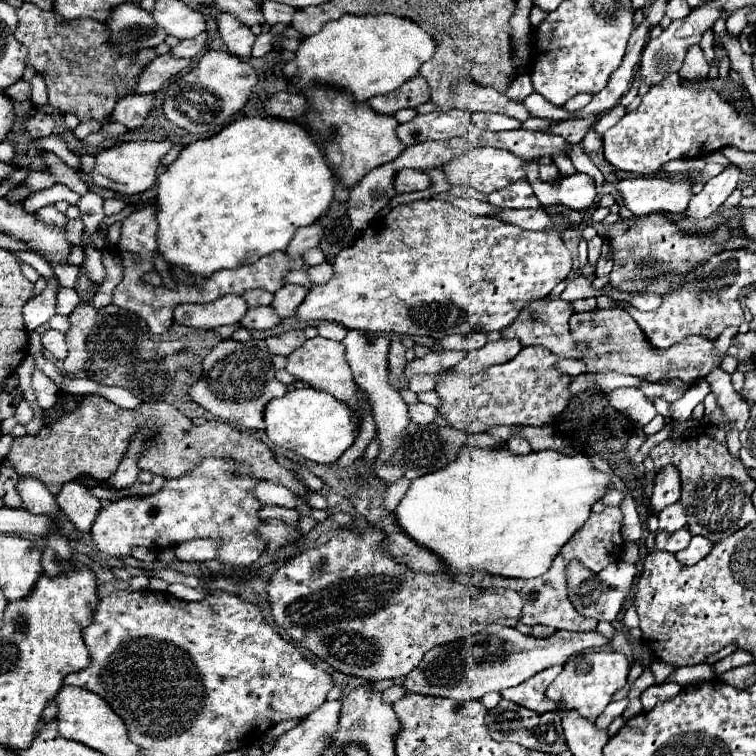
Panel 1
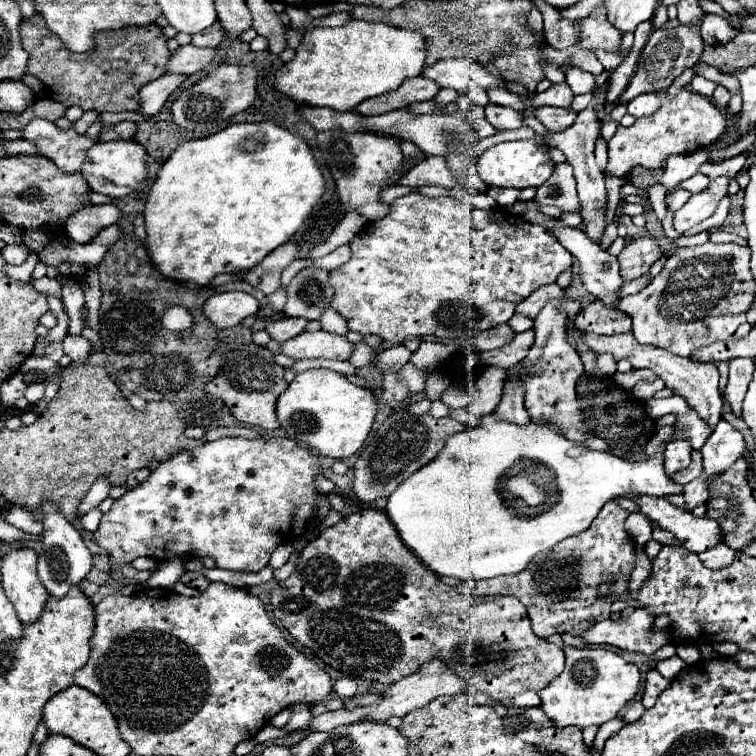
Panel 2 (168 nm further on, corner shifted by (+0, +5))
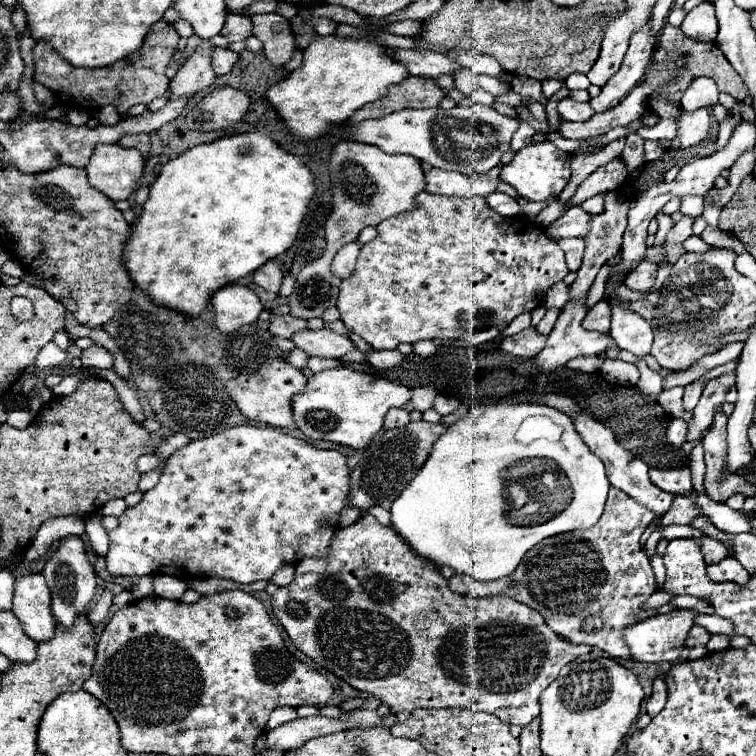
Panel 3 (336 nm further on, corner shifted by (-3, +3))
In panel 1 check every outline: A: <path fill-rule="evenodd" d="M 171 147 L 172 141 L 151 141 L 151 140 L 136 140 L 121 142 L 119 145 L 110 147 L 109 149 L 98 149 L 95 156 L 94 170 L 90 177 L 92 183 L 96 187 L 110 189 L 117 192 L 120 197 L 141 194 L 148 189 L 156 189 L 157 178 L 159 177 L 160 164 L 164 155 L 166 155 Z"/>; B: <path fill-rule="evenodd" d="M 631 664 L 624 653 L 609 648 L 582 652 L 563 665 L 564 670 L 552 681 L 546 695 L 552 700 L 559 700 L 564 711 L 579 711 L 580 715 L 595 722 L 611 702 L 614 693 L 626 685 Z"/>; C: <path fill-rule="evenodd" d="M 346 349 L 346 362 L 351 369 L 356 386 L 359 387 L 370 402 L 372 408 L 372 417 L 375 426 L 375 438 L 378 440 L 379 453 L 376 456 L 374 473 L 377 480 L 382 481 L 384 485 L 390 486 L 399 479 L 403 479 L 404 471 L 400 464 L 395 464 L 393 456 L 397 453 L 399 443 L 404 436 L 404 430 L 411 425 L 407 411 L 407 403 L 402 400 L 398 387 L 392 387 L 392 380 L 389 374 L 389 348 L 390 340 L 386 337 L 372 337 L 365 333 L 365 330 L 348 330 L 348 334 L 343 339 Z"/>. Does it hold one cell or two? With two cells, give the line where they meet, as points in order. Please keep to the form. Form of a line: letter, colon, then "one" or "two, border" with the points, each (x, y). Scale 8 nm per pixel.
A: one
B: one
C: one

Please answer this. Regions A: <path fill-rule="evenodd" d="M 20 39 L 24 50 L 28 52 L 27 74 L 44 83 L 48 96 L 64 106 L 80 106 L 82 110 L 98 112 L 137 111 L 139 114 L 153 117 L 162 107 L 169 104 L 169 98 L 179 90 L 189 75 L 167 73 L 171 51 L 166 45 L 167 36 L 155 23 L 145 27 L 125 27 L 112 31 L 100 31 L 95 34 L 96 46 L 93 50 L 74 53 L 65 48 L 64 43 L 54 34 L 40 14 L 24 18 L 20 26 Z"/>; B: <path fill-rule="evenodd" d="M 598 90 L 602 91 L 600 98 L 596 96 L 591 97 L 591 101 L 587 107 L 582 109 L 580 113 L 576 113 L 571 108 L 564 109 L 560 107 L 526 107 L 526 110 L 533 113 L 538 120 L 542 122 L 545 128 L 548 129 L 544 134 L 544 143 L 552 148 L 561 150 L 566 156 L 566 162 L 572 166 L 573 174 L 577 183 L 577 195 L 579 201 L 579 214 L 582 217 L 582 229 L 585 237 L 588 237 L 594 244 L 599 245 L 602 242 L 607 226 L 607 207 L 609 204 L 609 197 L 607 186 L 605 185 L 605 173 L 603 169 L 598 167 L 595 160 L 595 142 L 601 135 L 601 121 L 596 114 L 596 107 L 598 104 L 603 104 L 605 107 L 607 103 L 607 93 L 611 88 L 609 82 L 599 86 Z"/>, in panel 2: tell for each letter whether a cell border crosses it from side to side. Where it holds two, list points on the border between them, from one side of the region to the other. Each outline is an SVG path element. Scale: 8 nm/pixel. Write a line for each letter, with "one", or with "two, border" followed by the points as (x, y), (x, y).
A: two, border (166, 73), (149, 81), (138, 92), (137, 110)
B: two, border (578, 113), (576, 119), (566, 129), (562, 131), (548, 130)

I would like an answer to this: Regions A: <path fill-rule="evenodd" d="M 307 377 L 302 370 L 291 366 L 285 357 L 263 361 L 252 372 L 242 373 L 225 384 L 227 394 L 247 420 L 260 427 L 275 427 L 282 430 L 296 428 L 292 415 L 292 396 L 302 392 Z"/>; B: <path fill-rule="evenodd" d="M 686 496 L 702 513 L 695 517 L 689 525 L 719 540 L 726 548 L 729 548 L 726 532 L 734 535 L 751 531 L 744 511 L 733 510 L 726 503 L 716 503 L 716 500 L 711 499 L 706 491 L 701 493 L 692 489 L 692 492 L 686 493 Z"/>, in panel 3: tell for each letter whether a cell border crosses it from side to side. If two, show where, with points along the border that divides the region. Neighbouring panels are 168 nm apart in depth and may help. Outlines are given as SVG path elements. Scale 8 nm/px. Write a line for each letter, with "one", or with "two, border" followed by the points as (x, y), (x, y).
A: one
B: two, border (702, 514), (716, 527), (725, 532)

